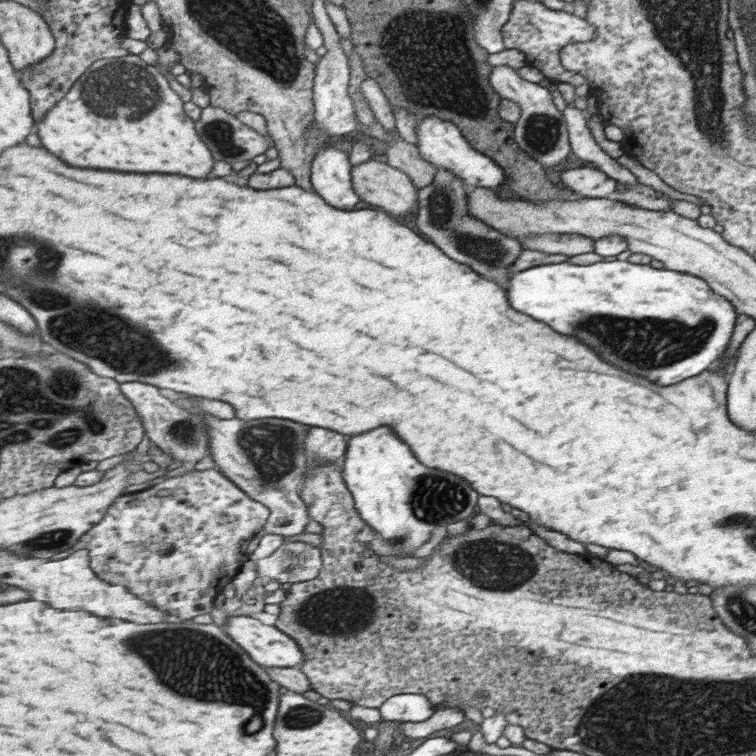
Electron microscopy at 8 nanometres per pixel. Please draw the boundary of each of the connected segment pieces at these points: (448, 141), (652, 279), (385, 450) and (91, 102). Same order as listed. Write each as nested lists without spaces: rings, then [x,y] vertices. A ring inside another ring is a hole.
[[[428,116],[428,118],[420,118],[415,129],[418,152],[424,160],[453,172],[454,176],[463,180],[467,189],[484,187],[500,192],[500,186],[505,182],[505,172],[490,157],[470,147],[464,135],[460,134],[458,126],[454,126],[452,122],[444,122],[436,116]]]
[[[618,259],[588,266],[568,261],[542,263],[513,274],[504,286],[509,292],[509,298],[514,298],[514,306],[518,306],[518,310],[522,310],[524,314],[538,318],[548,326],[554,326],[554,330],[562,330],[562,334],[570,334],[574,338],[582,338],[582,342],[590,342],[594,350],[602,350],[602,358],[606,358],[606,362],[614,362],[614,366],[622,366],[622,370],[630,370],[630,374],[654,378],[654,382],[658,382],[660,386],[678,384],[680,380],[685,381],[704,373],[710,365],[716,364],[728,348],[738,317],[733,304],[714,292],[705,279]]]
[[[380,426],[370,432],[349,437],[342,470],[345,485],[353,493],[358,514],[373,527],[378,538],[398,538],[402,543],[404,549],[399,549],[400,554],[396,555],[398,558],[412,557],[416,548],[428,540],[430,532],[437,526],[446,527],[452,522],[468,519],[476,508],[476,500],[480,498],[476,490],[472,490],[472,486],[464,478],[442,472],[442,470],[426,468],[420,459],[414,456],[414,451],[410,446],[406,446],[404,441],[394,434],[390,426]]]
[[[141,55],[99,60],[83,74],[81,81],[57,104],[56,108],[37,121],[36,132],[42,145],[72,166],[122,170],[122,172],[162,172],[184,174],[192,178],[208,178],[214,172],[217,157],[202,138],[197,122],[188,116],[186,103],[170,86],[158,66],[148,64]]]

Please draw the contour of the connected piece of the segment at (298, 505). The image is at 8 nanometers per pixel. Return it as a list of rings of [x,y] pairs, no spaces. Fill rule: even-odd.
[[[197,408],[192,412],[206,419],[211,438],[211,456],[217,463],[216,466],[247,495],[269,507],[270,517],[263,526],[264,532],[283,537],[304,533],[305,526],[312,521],[306,503],[299,495],[307,468],[304,440],[309,433],[309,426],[280,418],[225,420],[208,412],[198,411]]]

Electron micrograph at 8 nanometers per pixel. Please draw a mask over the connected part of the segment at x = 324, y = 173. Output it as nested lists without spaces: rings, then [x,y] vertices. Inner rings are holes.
[[[328,144],[312,162],[313,190],[330,206],[351,211],[360,197],[354,192],[349,155]]]

